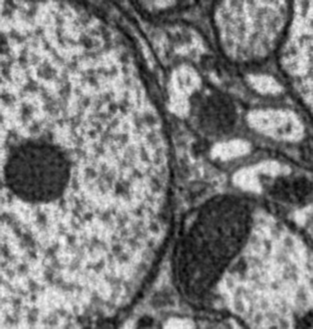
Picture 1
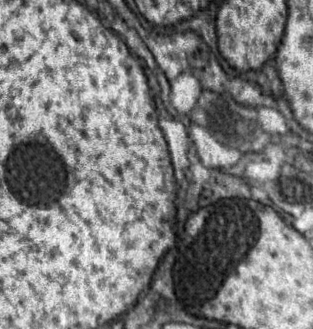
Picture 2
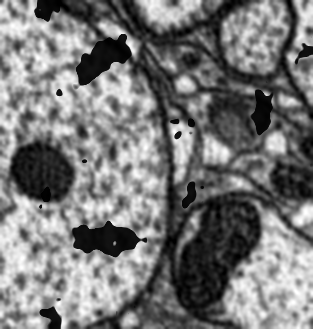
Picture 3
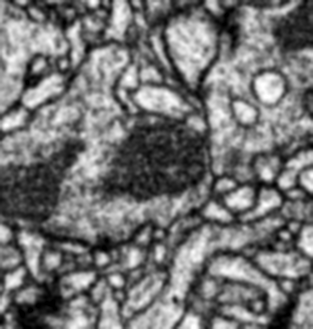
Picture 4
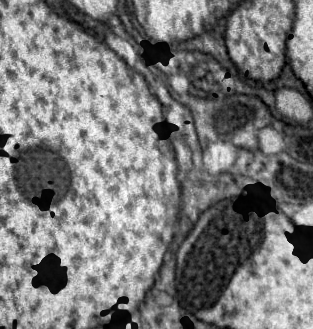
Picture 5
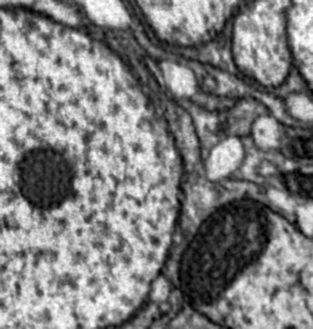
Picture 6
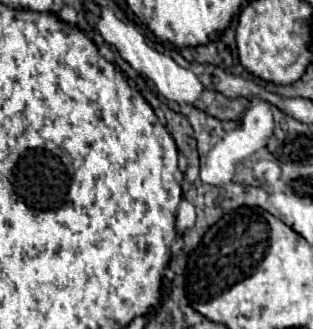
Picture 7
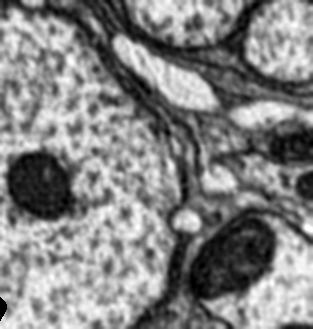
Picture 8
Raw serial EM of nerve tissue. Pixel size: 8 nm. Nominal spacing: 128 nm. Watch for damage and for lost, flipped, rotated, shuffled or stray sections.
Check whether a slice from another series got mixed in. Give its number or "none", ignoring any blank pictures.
4

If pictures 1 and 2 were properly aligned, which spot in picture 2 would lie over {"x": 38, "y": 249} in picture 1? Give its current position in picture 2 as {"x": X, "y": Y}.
{"x": 40, "y": 251}

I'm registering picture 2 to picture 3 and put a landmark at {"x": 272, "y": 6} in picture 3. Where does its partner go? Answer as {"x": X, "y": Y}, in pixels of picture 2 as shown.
{"x": 270, "y": 0}

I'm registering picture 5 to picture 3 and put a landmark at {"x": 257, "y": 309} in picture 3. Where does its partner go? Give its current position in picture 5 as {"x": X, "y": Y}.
{"x": 257, "y": 311}

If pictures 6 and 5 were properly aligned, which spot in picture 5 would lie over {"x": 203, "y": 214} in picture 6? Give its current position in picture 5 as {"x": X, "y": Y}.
{"x": 204, "y": 214}

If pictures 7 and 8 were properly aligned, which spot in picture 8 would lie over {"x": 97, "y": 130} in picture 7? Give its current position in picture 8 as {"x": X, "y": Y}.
{"x": 95, "y": 130}

